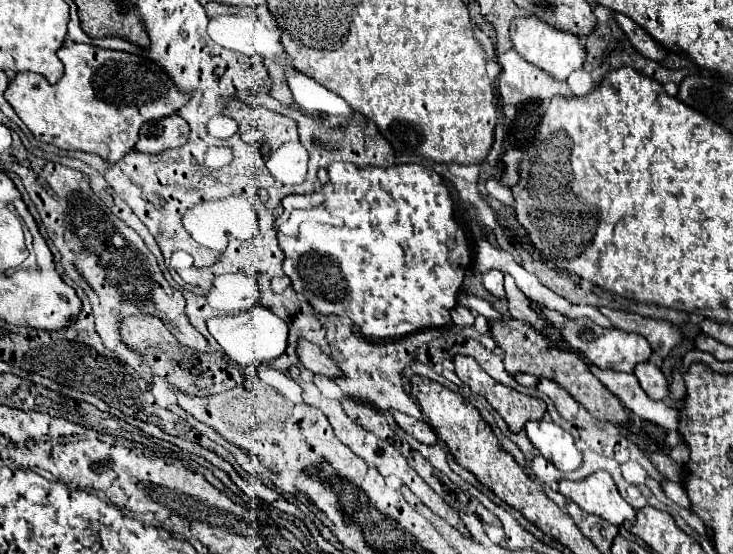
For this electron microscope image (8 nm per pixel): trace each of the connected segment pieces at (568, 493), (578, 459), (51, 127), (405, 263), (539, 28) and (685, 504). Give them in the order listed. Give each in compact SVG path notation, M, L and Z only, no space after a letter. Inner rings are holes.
M596 471L596 473L588 475L584 481L564 479L564 481L558 483L558 489L560 489L560 493L564 497L578 503L586 513L594 513L594 515L598 515L598 517L602 517L602 519L606 519L606 521L610 521L614 525L622 525L624 521L634 523L634 519L636 519L636 511L620 497L620 493L618 493L618 489L616 489L616 485L614 485L608 471Z
M528 421L524 431L532 445L562 471L574 471L582 463L582 453L576 449L574 439L568 431L558 427L552 421Z
M66 43L60 47L58 57L64 61L64 75L56 85L50 85L44 77L38 77L36 73L24 71L16 73L16 77L10 79L4 97L38 141L52 143L60 149L98 153L102 159L116 163L130 149L134 149L138 141L138 129L144 121L168 117L176 113L182 105L186 105L190 99L174 87L174 83L166 77L162 69L156 69L148 59L138 55L106 51L84 43Z
M332 163L330 165L330 183L326 189L316 193L310 203L310 195L288 195L282 201L282 215L276 219L276 229L278 229L278 241L280 247L286 255L284 259L284 273L292 281L292 289L308 299L308 303L322 315L346 315L350 317L362 331L366 339L400 339L404 335L430 329L430 327L444 327L450 323L450 311L458 303L458 291L464 281L464 271L472 263L470 253L472 253L472 243L466 239L464 229L454 221L454 211L452 211L452 199L448 193L448 187L444 179L428 167L422 165L396 165L388 169L380 167L356 167L352 163Z
M534 15L532 17L516 17L516 19L512 19L510 37L512 37L512 45L514 45L516 53L520 57L524 57L524 61L536 65L538 69L544 69L556 81L564 81L572 71L582 69L582 65L584 65L586 51L580 45L580 39L566 33L566 31L558 31L558 29L550 27L548 23L540 21Z
M662 481L662 487L664 487L664 493L666 493L668 499L672 499L674 503L678 503L682 509L692 511L692 503L690 503L688 495L684 493L684 489L680 487L680 483L674 483L674 481Z

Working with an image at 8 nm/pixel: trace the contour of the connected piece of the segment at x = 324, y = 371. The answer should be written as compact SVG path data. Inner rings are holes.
M298 339L296 353L298 353L300 363L306 369L310 369L312 373L326 375L326 377L338 377L340 375L340 369L336 365L332 365L332 361L328 359L328 355L322 353L314 343L304 341L304 339Z

